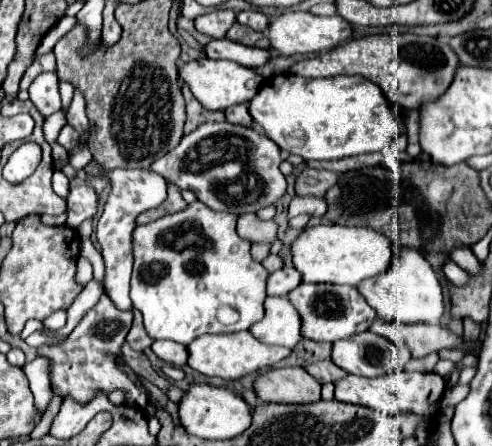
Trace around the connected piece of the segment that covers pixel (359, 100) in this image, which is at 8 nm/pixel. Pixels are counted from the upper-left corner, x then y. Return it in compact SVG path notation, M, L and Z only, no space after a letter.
M294 73L276 75L264 81L260 93L250 103L250 115L264 129L266 137L270 137L280 149L300 155L302 159L344 159L352 155L364 155L374 151L386 151L392 139L398 133L406 133L404 113L396 115L392 105L382 95L380 87L368 79L348 77L326 77L326 79L306 79Z

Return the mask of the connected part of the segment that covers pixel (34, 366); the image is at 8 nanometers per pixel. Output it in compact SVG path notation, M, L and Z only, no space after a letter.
M36 355L34 361L24 365L24 373L28 377L30 389L36 397L36 407L44 411L50 399L50 373L52 373L52 361L44 355Z

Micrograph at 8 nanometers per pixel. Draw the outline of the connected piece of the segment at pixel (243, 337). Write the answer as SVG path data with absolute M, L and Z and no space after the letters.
M240 331L240 333L228 333L228 335L202 335L196 339L196 343L188 345L188 365L208 377L222 377L228 381L242 379L244 375L256 373L260 369L272 367L274 363L282 361L292 353L288 347L276 347L276 345L266 345L260 343L250 335L250 331Z

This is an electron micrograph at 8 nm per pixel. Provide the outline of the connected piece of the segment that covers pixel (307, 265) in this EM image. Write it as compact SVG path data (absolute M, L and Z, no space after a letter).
M316 225L292 243L294 267L302 273L304 283L344 283L356 287L360 281L386 273L392 261L392 241L368 227Z

